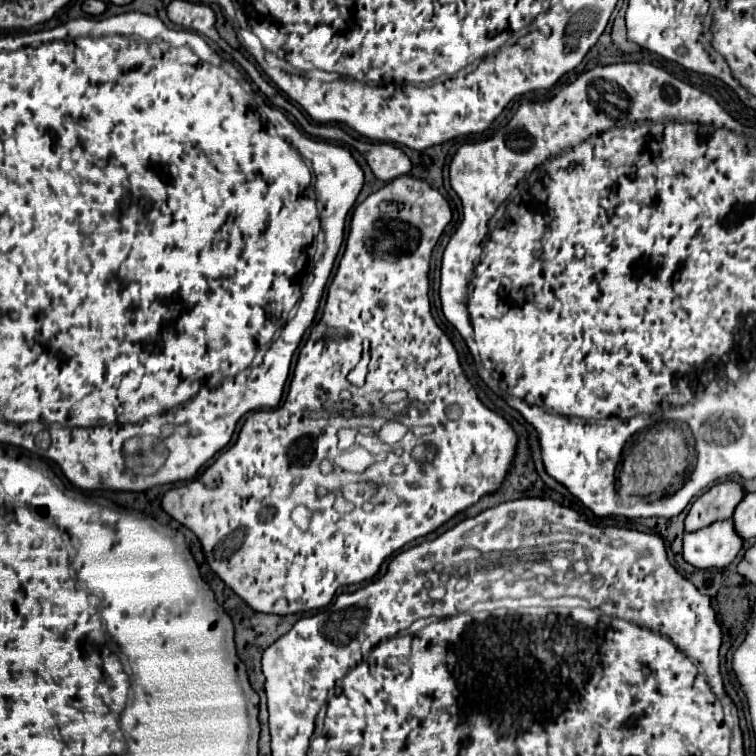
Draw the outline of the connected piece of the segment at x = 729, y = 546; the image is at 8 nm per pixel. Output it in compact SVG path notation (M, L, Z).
M732 518L718 520L706 528L684 534L684 560L696 568L726 568L728 564L732 564L732 560L740 552L742 544L744 544L744 540L738 536L738 532L734 528L734 520Z

